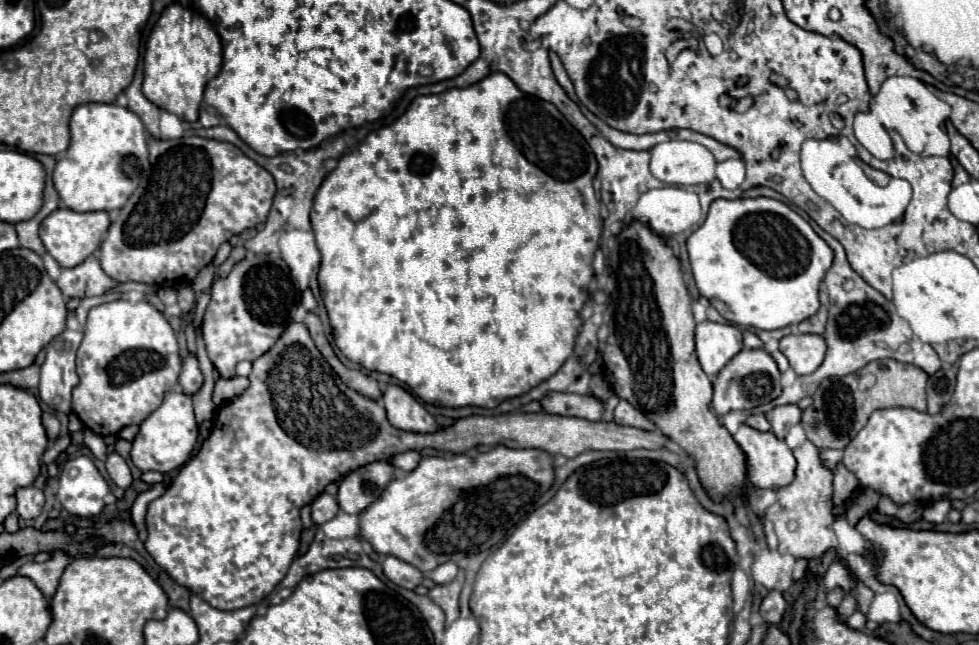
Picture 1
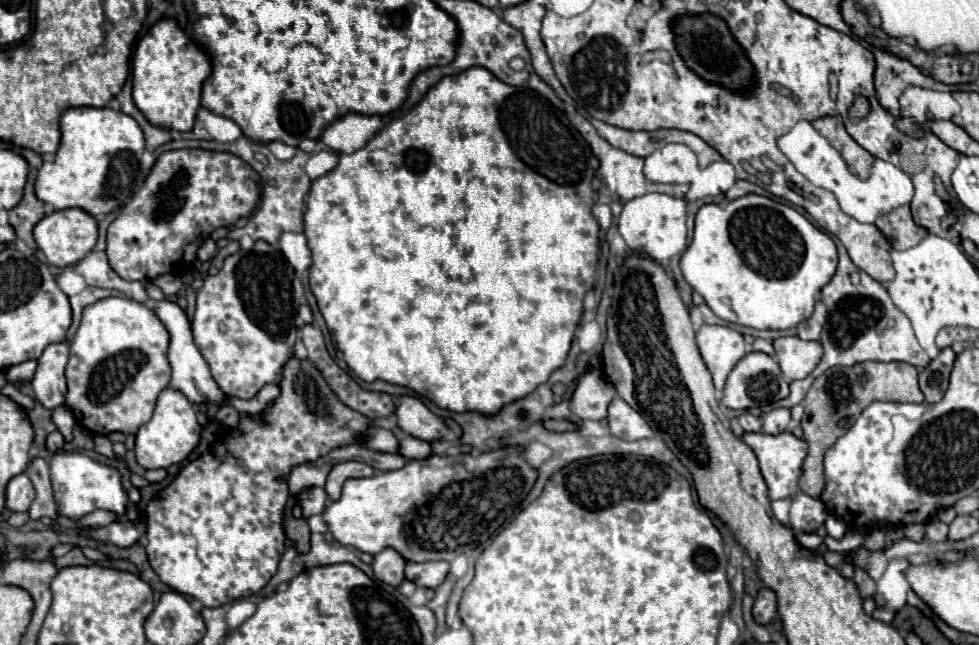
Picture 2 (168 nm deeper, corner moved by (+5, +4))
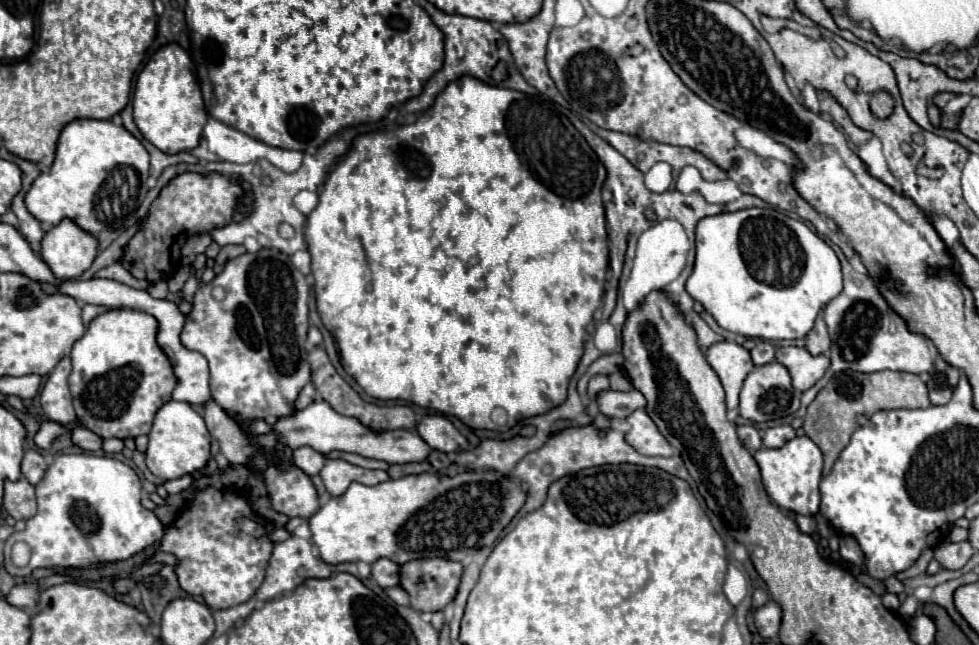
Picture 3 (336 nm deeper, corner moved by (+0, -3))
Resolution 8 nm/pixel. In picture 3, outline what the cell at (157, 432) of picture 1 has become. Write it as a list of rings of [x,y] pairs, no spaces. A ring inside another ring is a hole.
[[[171,400],[163,404],[153,420],[153,430],[149,432],[149,446],[145,452],[147,468],[161,480],[173,480],[203,468],[211,456],[211,434],[205,426],[201,414],[193,410],[187,402]]]

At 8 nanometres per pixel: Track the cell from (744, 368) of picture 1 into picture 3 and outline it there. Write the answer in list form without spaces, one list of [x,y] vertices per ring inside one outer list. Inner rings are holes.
[[[769,362],[763,366],[755,366],[755,370],[745,378],[741,394],[739,394],[739,414],[753,422],[767,422],[777,420],[789,414],[795,414],[799,408],[801,392],[791,386],[789,372],[779,362]]]

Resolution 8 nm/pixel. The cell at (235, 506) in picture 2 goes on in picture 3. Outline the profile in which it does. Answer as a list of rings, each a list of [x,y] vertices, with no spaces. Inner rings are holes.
[[[207,486],[195,492],[193,502],[179,514],[175,522],[165,526],[159,550],[169,552],[177,558],[175,574],[177,574],[179,586],[187,594],[201,596],[211,610],[225,610],[225,608],[233,608],[247,602],[263,584],[265,570],[269,566],[269,558],[275,546],[273,540],[269,538],[269,532],[271,532],[269,522],[253,512],[245,496],[227,494],[213,486]]]

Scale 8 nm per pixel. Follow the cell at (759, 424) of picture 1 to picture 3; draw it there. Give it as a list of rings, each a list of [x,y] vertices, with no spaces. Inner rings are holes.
[[[739,426],[737,428],[737,434],[739,434],[739,440],[743,442],[743,446],[747,450],[759,450],[763,446],[763,440],[761,440],[761,432],[755,428],[755,426]]]

